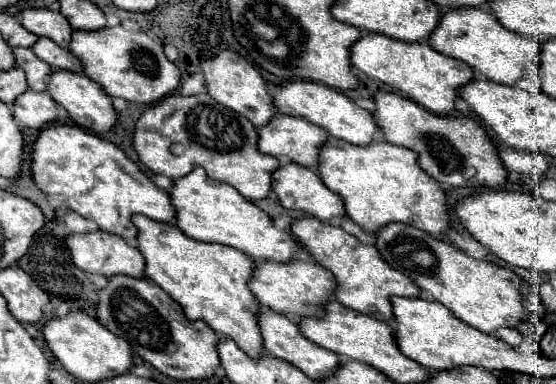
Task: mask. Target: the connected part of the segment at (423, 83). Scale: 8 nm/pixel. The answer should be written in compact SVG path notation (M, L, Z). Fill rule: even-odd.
M364 33L350 47L350 61L368 77L402 91L432 113L450 113L454 109L454 99L458 97L458 87L474 77L470 65L434 51L428 43L408 43L400 39L390 39L382 33Z

